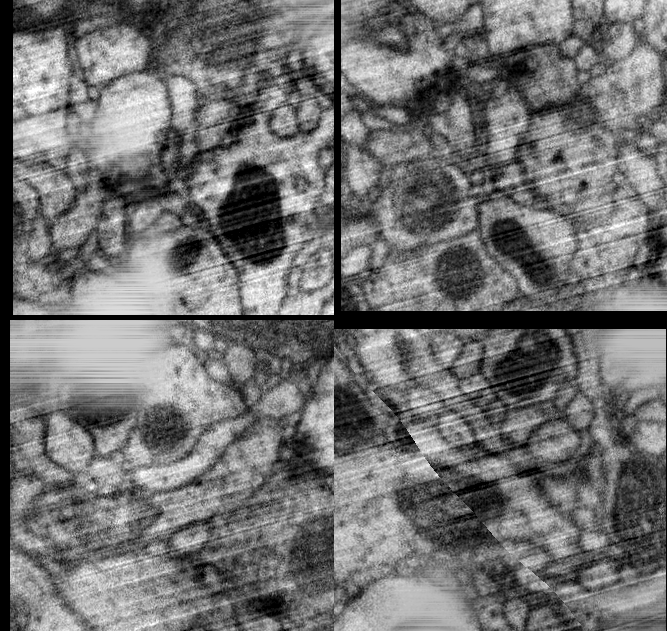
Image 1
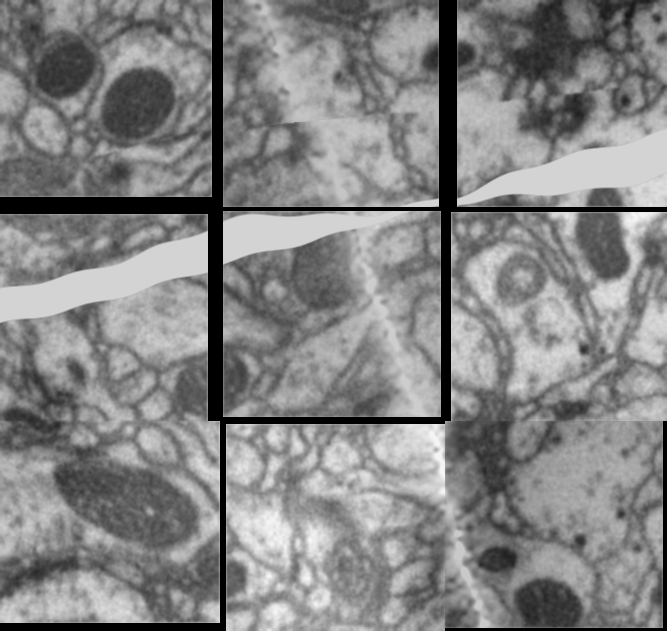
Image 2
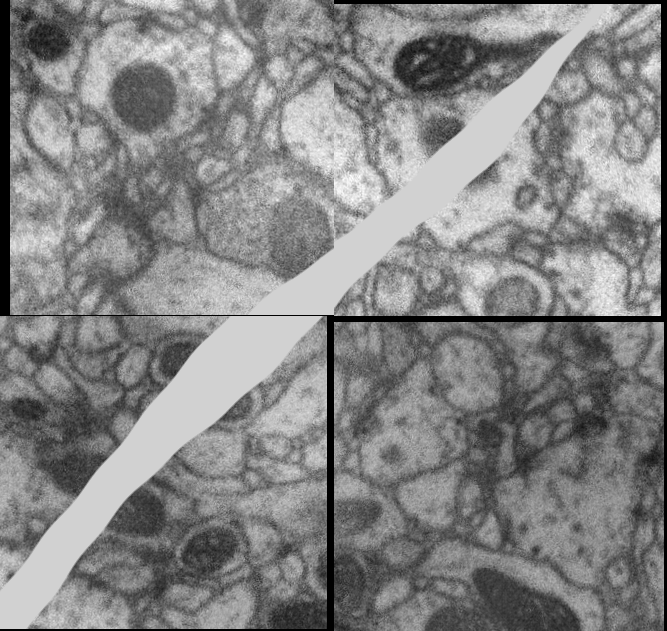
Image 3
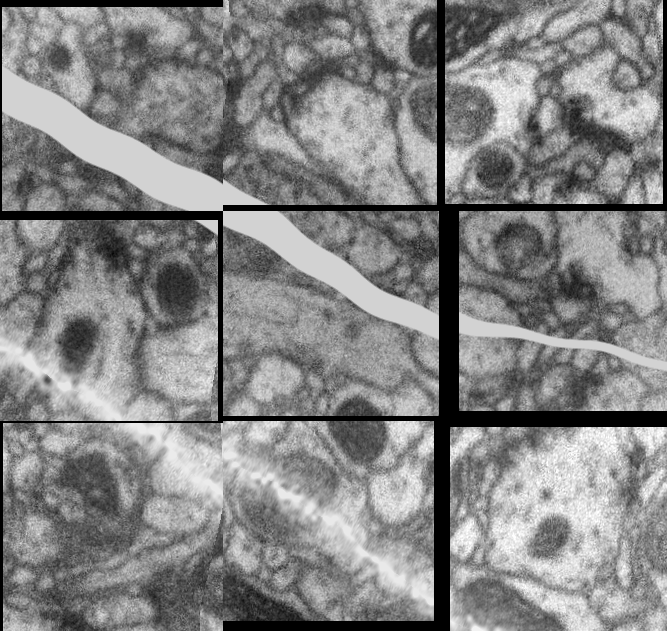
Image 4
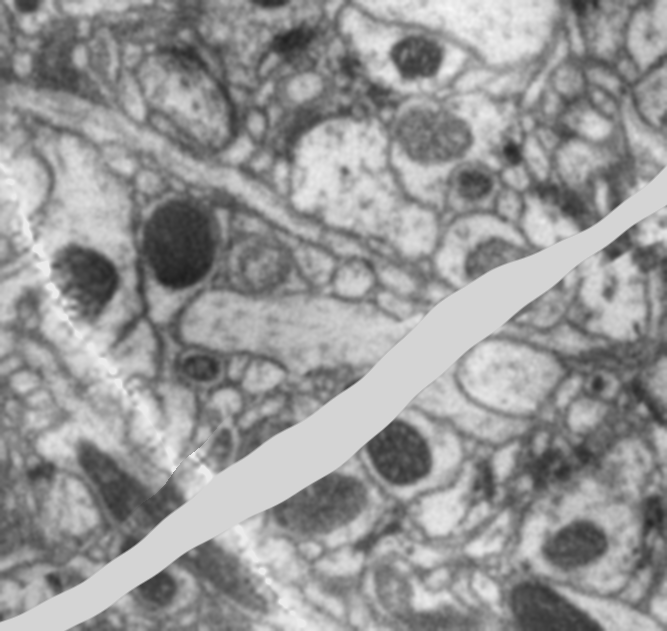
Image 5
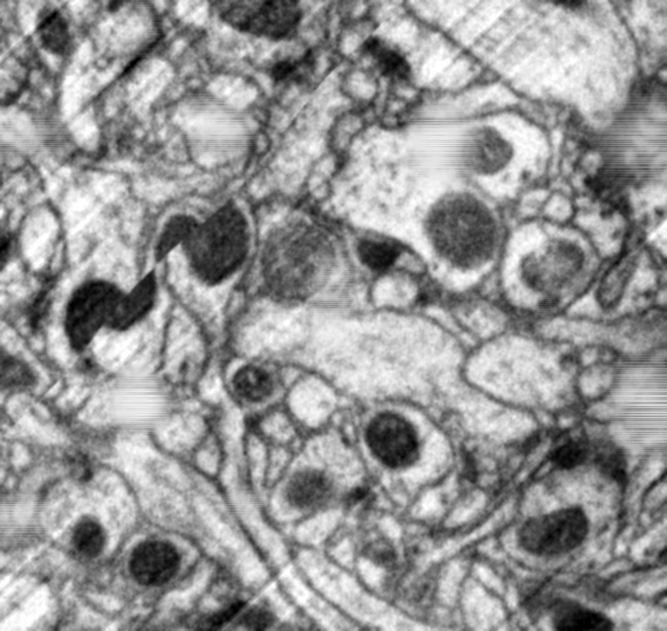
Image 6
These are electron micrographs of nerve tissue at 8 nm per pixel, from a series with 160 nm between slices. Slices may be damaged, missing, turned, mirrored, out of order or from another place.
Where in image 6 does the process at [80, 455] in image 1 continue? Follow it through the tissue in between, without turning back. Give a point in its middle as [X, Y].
[40, 230]

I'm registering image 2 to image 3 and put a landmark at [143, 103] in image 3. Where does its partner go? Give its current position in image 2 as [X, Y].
[137, 112]

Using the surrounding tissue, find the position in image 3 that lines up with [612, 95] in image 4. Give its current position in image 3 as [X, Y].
[624, 164]

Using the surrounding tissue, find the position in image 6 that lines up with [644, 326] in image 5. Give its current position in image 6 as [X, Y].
[639, 311]

